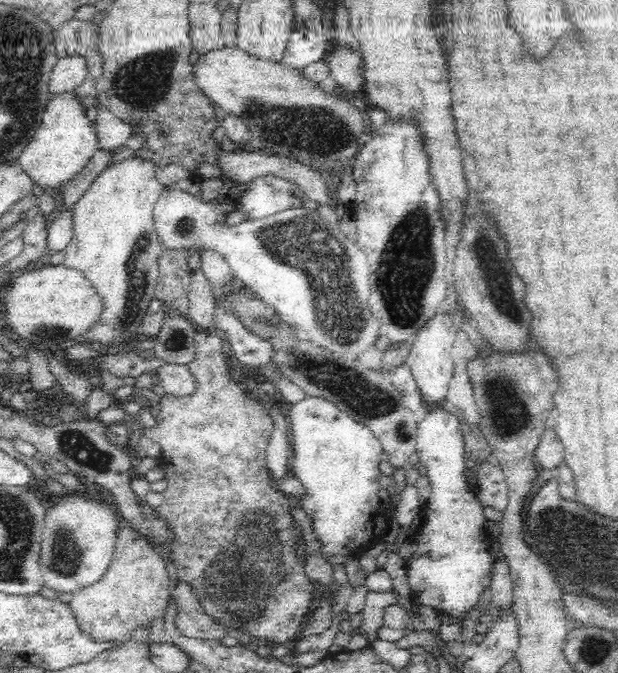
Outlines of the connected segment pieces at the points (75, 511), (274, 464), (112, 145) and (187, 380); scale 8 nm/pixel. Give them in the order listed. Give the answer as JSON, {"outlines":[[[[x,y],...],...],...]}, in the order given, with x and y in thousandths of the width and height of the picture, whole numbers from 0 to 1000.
{"outlines":[[[[110,731],[108,737],[92,743],[78,741],[74,764],[71,762],[73,783],[66,796],[63,841],[71,871],[78,875],[104,881],[129,877],[139,868],[152,868],[162,862],[178,842],[186,819],[186,808],[193,790],[188,761],[168,744],[147,743],[133,731]]],[[[435,611],[442,621],[442,640],[439,645],[437,660],[432,663],[430,686],[434,697],[445,713],[460,713],[469,706],[469,684],[472,684],[472,669],[469,669],[469,639],[464,617],[453,612]]],[[[162,160],[160,172],[152,181],[159,202],[162,223],[188,223],[201,217],[201,211],[215,199],[207,184],[199,184],[188,177],[173,162]]],[[[265,538],[254,547],[249,560],[269,579],[270,590],[304,590],[319,578],[319,568],[303,541]]]]}

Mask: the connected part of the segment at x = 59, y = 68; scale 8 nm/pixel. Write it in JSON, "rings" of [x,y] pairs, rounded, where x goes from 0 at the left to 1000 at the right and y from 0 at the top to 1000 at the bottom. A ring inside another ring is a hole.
{"rings":[[[104,82],[95,85],[81,108],[79,138],[92,140],[120,135],[136,122],[142,103],[136,83]]]}

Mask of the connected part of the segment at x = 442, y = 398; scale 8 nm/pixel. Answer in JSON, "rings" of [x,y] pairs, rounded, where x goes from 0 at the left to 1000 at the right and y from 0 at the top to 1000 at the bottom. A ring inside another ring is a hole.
{"rings":[[[709,464],[697,470],[686,484],[673,490],[665,507],[665,519],[655,538],[667,548],[676,582],[693,603],[722,600],[725,568],[731,563],[736,536],[731,530],[739,490],[727,465]]]}

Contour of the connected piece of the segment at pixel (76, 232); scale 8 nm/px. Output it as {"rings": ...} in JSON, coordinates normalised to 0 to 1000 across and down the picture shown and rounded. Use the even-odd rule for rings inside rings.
{"rings":[[[204,235],[191,244],[172,247],[129,296],[115,309],[117,355],[107,366],[102,394],[134,404],[149,423],[167,440],[168,464],[154,484],[129,499],[129,508],[162,508],[165,522],[186,522],[189,517],[217,516],[228,501],[220,495],[230,471],[235,468],[241,449],[251,441],[252,415],[257,406],[256,382],[264,373],[257,349],[249,336],[248,309],[261,290],[265,276],[251,262],[254,247],[243,238]]]}

